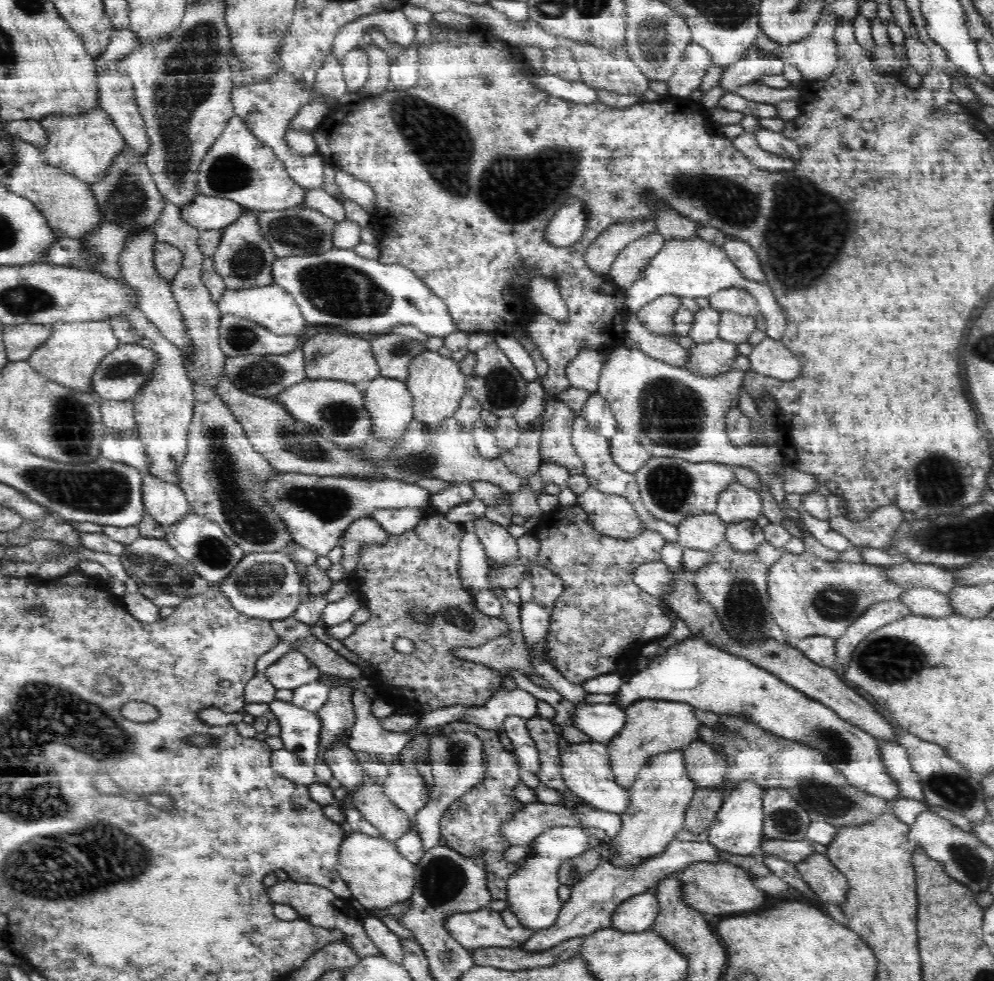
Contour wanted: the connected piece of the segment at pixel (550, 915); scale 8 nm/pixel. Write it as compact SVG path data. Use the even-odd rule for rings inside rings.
M552 826L541 830L529 844L535 851L533 856L517 864L517 869L507 878L507 905L513 912L520 925L528 925L535 933L539 929L554 924L563 901L556 894L560 886L557 874L560 865L566 858L582 856L582 852L591 845L593 840L586 834L585 829L577 826Z

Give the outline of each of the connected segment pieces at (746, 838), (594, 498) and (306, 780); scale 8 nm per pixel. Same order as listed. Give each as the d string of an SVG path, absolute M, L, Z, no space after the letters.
M744 782L725 797L722 808L709 827L708 842L718 850L740 854L742 856L758 852L763 836L763 806L762 798L765 790L754 783Z
M590 487L577 495L576 504L586 511L594 530L612 539L636 538L647 529L626 497Z
M283 748L272 751L270 765L276 775L288 778L300 786L317 783L314 767L304 765L298 755Z

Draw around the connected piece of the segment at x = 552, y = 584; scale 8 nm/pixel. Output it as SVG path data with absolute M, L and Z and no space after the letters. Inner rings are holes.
M531 562L531 582L536 604L552 609L556 599L563 593L563 580L547 568Z

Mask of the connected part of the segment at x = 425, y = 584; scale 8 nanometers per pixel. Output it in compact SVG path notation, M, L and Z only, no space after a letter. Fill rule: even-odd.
M434 512L433 514L426 515L419 522L418 527L414 528L414 531L405 532L404 535L390 535L383 545L364 545L361 548L358 566L356 567L354 574L363 581L361 582L358 590L356 590L356 594L363 603L363 606L370 610L371 616L363 624L357 625L356 630L350 636L342 639L341 642L344 646L346 646L346 648L348 648L348 650L350 650L350 652L354 652L356 656L360 656L362 660L365 660L368 664L373 666L375 672L371 676L375 681L375 688L377 691L376 698L385 700L393 707L394 710L397 708L404 709L406 707L406 709L409 709L411 714L426 715L430 712L445 710L446 708L452 706L464 706L468 708L475 708L478 706L482 707L485 706L485 704L490 701L490 698L499 690L499 686L503 680L499 671L490 669L483 664L458 658L454 655L454 653L452 653L454 648L476 648L476 646L482 646L482 644L486 644L486 642L490 642L490 640L494 640L494 638L504 636L504 634L510 630L510 627L508 627L508 623L505 619L488 616L486 613L480 612L480 610L476 608L473 595L470 595L462 588L462 583L460 582L458 574L457 560L459 559L459 544L464 536L464 533L465 529L461 524L446 520L445 513ZM414 608L418 608L418 610L422 610L422 612L426 614L426 624L420 623L412 617L412 610L414 610ZM398 638L408 638L408 640L412 640L414 643L414 651L411 654L404 654L394 649L394 644L396 644L396 640L398 640Z

